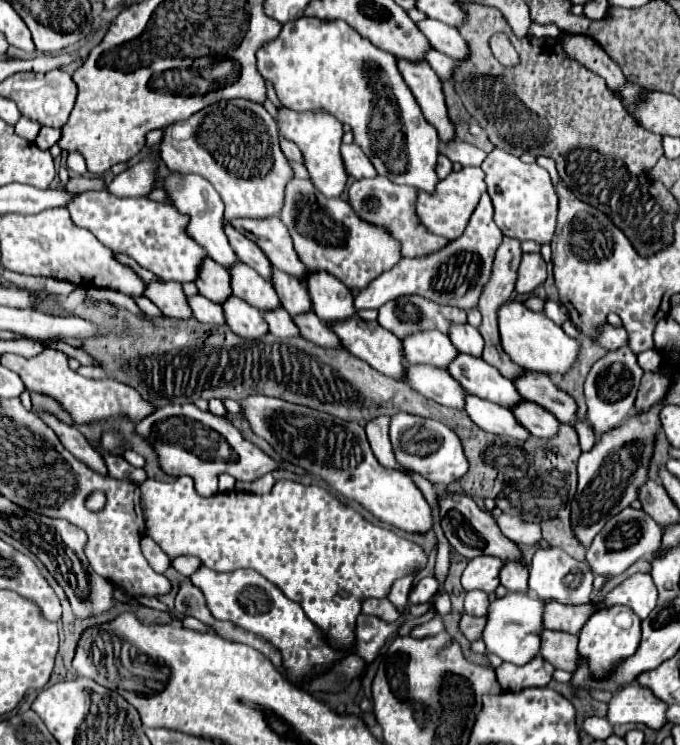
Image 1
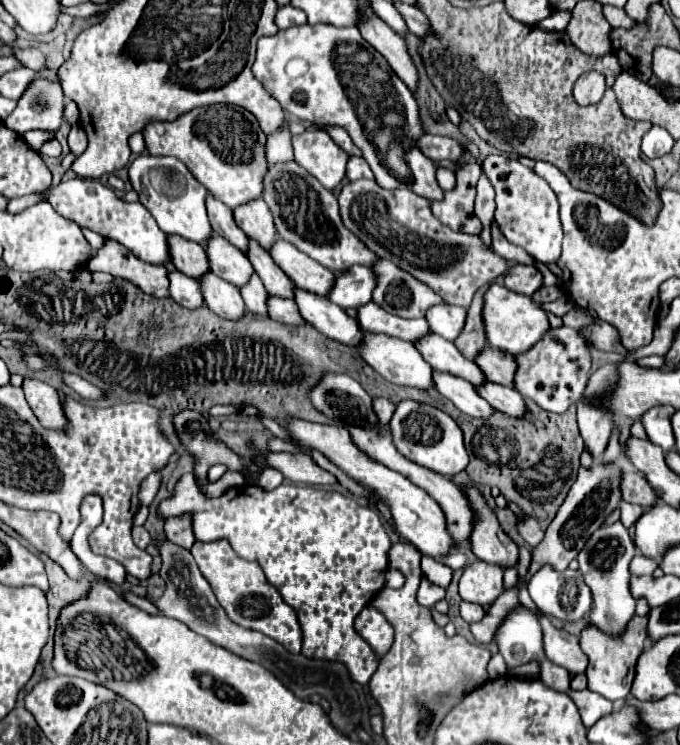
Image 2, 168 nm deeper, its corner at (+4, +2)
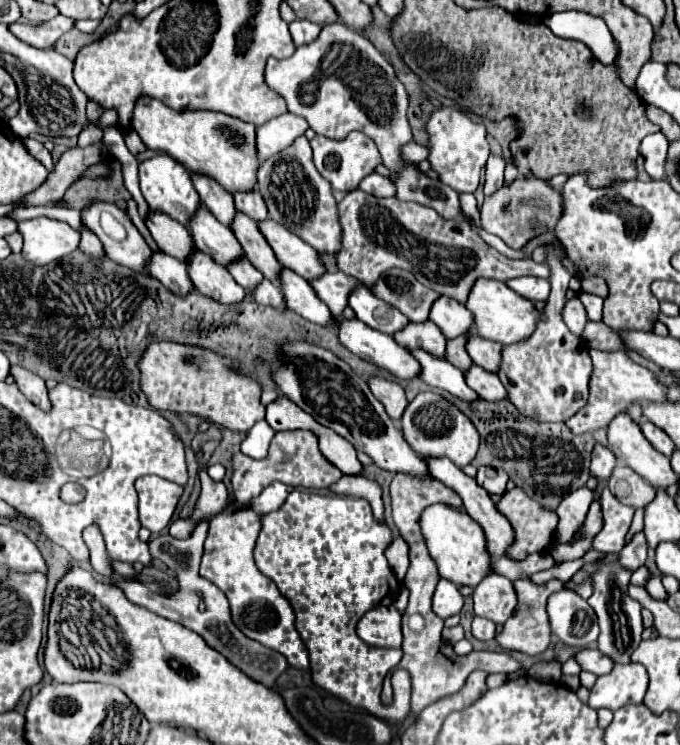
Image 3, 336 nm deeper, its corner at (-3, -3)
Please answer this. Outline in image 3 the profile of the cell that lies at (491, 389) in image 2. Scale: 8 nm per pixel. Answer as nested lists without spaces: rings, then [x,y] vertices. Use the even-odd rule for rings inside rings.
[[[475,364],[465,372],[465,380],[467,380],[469,388],[473,388],[481,398],[485,398],[489,402],[507,398],[505,386],[501,384],[499,376],[493,372],[485,372],[483,368],[477,368]]]

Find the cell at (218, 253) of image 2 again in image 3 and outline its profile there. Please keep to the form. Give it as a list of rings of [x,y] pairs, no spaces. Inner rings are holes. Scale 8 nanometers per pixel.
[[[201,204],[201,208],[197,208],[193,214],[193,220],[189,222],[189,234],[201,252],[213,256],[223,266],[243,256],[243,250],[239,248],[239,242],[231,228],[221,224],[209,212],[209,208],[205,208],[205,204]]]

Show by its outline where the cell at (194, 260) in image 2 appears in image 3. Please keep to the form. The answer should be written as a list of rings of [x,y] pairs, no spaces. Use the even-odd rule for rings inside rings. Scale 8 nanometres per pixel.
[[[149,210],[145,226],[165,254],[187,260],[187,256],[193,252],[193,240],[189,230],[183,224],[177,224],[177,220],[173,220],[171,216],[165,216],[165,212]]]

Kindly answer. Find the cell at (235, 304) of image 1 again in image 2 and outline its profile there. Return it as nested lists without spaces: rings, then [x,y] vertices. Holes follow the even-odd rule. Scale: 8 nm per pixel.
[[[208,273],[200,281],[200,289],[204,295],[204,303],[208,309],[212,309],[222,319],[242,319],[246,315],[246,305],[240,295],[240,289],[232,283]]]

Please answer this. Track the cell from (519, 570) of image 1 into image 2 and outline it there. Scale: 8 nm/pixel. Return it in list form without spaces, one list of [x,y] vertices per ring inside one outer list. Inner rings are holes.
[[[468,487],[466,495],[470,499],[470,505],[476,513],[474,523],[474,535],[470,537],[472,551],[478,559],[498,565],[502,569],[514,567],[518,563],[518,545],[500,529],[496,515],[486,505],[484,497],[476,487]]]

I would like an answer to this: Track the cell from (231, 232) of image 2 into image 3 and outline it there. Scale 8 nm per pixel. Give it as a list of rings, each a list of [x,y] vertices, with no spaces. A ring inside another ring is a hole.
[[[193,176],[193,186],[199,192],[199,198],[203,200],[203,204],[215,214],[215,218],[227,226],[231,226],[233,222],[233,214],[235,214],[235,206],[233,206],[233,196],[229,192],[225,192],[225,188],[221,188],[221,184],[217,184],[213,178],[207,176]]]

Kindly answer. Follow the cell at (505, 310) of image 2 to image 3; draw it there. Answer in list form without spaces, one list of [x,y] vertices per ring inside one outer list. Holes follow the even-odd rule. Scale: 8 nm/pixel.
[[[487,278],[475,280],[465,306],[473,314],[473,330],[481,338],[495,340],[503,346],[529,338],[539,320],[539,312],[535,310],[533,302],[529,302],[527,298],[521,298],[505,282],[499,282],[499,280],[487,280]]]

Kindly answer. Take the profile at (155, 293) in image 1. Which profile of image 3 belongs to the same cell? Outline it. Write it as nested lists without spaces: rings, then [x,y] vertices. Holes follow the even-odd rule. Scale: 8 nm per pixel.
[[[89,202],[83,210],[81,210],[81,220],[83,224],[97,234],[97,238],[101,240],[103,248],[105,248],[105,254],[115,260],[117,264],[121,266],[127,266],[127,268],[133,268],[137,272],[145,272],[145,262],[149,260],[151,256],[151,248],[149,244],[143,240],[143,236],[139,234],[139,230],[133,226],[131,218],[127,216],[125,210],[117,208],[115,204],[111,202]]]

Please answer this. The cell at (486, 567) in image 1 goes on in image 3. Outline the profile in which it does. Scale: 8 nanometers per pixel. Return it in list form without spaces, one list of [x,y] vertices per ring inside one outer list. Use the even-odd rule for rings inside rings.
[[[489,574],[473,592],[475,614],[487,618],[499,626],[515,612],[517,594],[509,578],[501,574]]]

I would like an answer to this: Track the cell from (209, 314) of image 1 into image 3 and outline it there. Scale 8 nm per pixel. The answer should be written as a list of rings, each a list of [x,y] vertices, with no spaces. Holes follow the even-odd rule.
[[[161,250],[153,252],[149,264],[145,264],[145,270],[175,294],[185,294],[193,288],[185,262],[173,256],[165,256]]]

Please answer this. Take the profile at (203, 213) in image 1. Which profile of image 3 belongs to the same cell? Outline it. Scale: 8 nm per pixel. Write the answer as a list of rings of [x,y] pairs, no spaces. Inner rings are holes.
[[[157,154],[139,164],[139,180],[141,180],[141,192],[151,210],[161,210],[161,212],[169,214],[171,218],[179,220],[183,226],[189,224],[189,218],[195,214],[197,206],[201,204],[201,198],[197,194],[197,190],[193,188],[191,174],[185,170],[183,164],[175,162],[173,158],[165,156],[165,154]]]

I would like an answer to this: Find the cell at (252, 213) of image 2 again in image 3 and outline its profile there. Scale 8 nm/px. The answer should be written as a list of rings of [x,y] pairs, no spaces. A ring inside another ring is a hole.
[[[257,190],[253,192],[235,192],[235,208],[243,214],[247,214],[253,220],[265,220],[267,218],[267,208],[265,208],[265,200],[261,198],[261,194]]]

